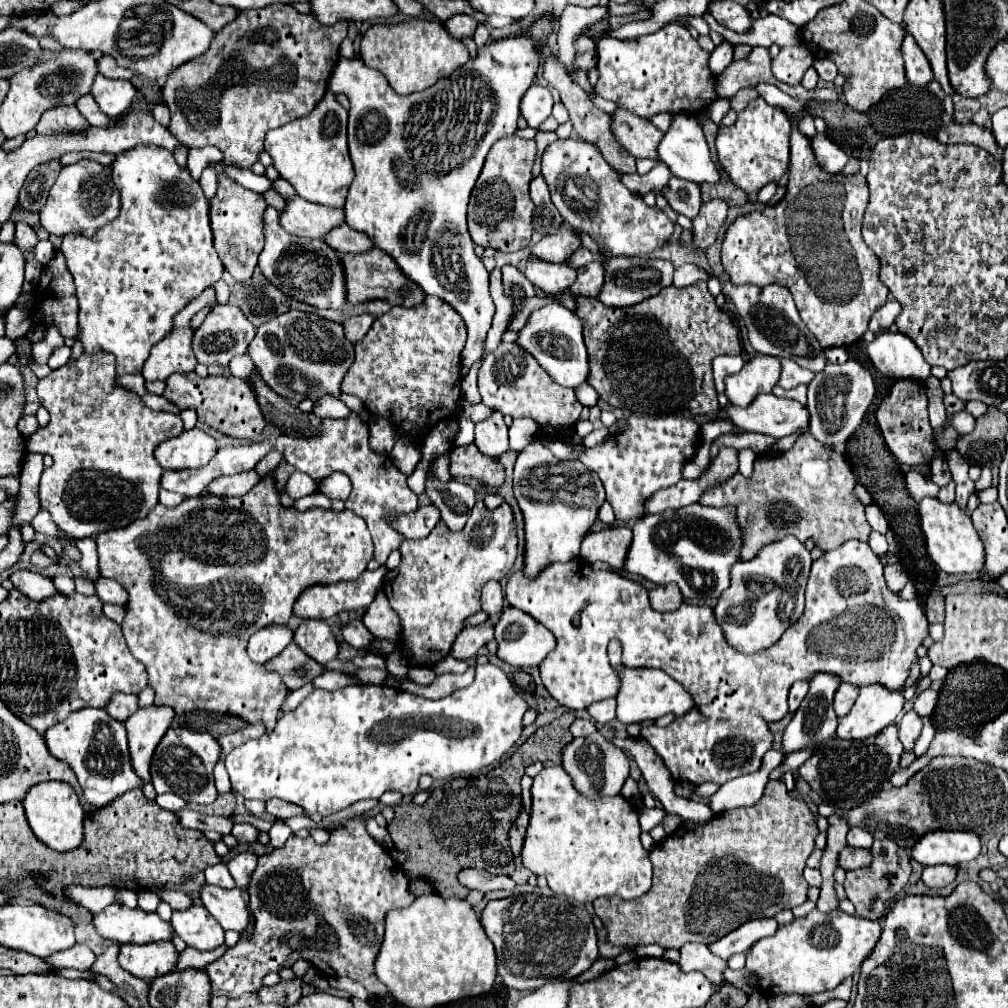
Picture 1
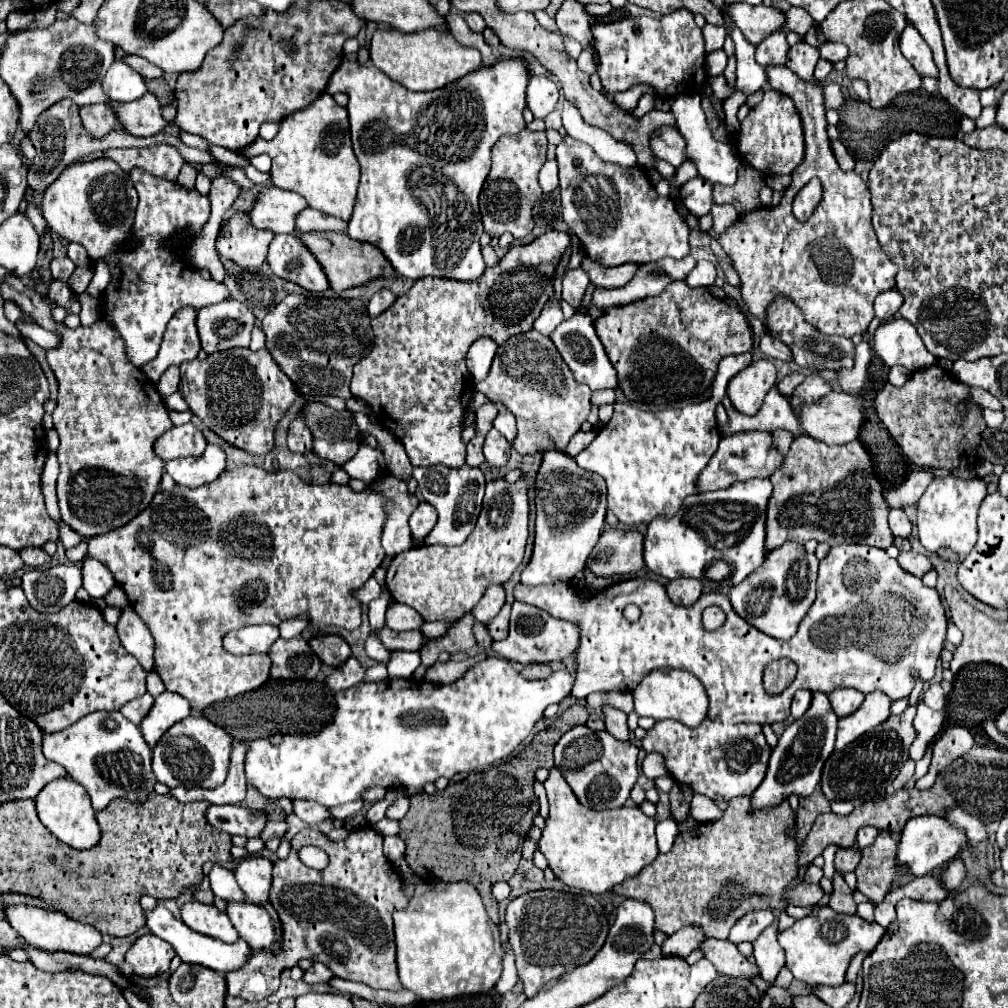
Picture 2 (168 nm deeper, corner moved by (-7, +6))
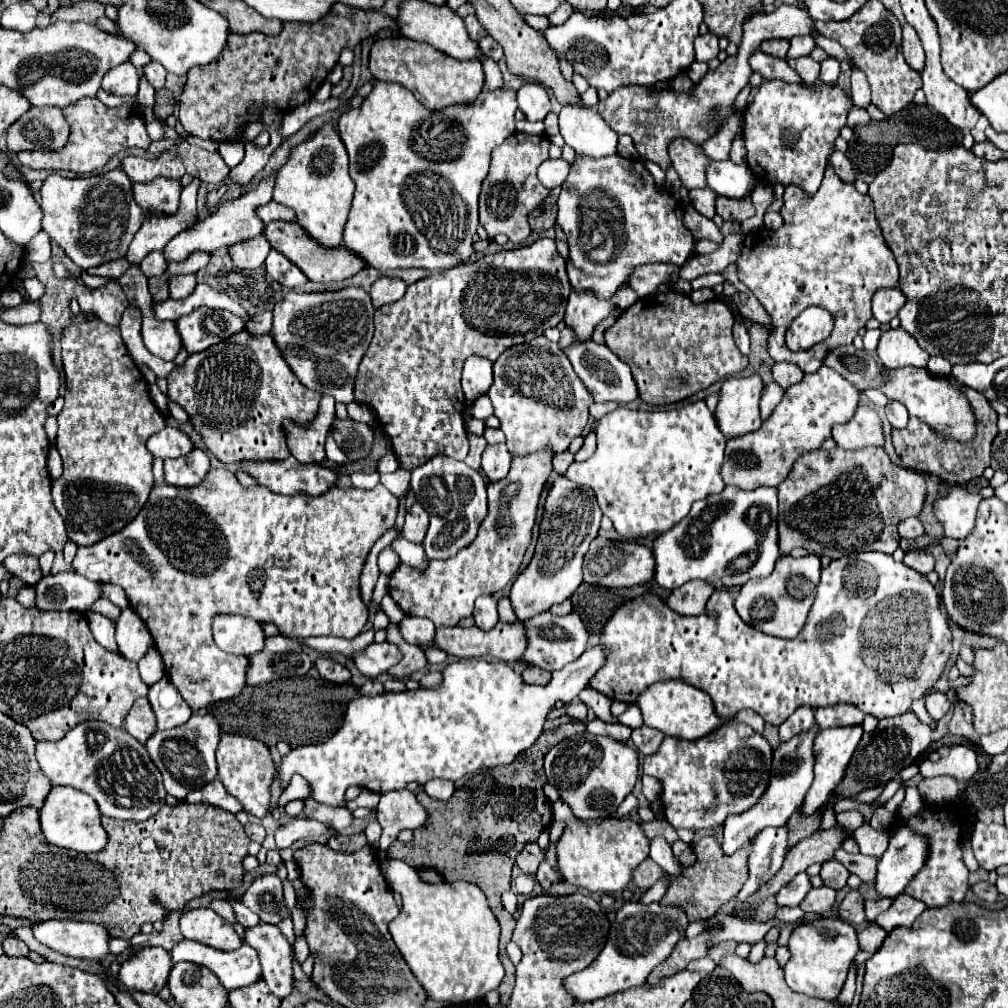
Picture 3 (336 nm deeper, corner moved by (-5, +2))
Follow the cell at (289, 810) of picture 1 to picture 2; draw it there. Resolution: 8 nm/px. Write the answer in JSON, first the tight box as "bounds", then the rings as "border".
{"bounds":[292,800,330,824],"border":[[[294,800],[292,804],[294,804],[294,814],[296,814],[300,820],[308,822],[308,824],[314,824],[314,822],[320,822],[320,820],[330,818],[328,808],[316,804],[316,802],[312,802],[312,800]]]}

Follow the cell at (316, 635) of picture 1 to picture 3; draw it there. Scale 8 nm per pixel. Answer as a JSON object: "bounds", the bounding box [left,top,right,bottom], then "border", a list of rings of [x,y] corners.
{"bounds":[316,656,350,684],"border":[[[322,656],[322,658],[316,660],[316,668],[318,668],[318,674],[324,680],[330,680],[334,684],[346,684],[350,680],[350,672],[344,666],[336,664],[334,660],[330,660],[326,656]]]}

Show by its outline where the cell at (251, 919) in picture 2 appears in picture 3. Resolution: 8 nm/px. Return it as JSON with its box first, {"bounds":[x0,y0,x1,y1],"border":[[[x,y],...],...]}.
{"bounds":[246,922,294,1000],"border":[[[262,922],[256,928],[246,930],[246,944],[250,944],[258,952],[264,982],[268,984],[268,988],[280,1000],[290,996],[294,988],[292,976],[294,954],[288,938],[280,932],[280,928]]]}

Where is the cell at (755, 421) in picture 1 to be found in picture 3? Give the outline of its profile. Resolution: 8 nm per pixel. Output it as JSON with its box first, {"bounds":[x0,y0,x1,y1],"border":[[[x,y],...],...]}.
{"bounds":[832,406,884,450],"border":[[[860,406],[856,416],[840,426],[834,426],[832,436],[836,444],[844,450],[858,450],[866,446],[884,446],[884,432],[882,420],[878,418],[876,410],[868,406]]]}

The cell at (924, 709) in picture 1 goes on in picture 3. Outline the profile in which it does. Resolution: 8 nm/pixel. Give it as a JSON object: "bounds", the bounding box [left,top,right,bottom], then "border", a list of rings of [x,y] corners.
{"bounds":[926,692,952,720],"border":[[[934,692],[934,694],[930,694],[926,698],[926,710],[928,710],[928,714],[934,720],[940,720],[940,718],[944,718],[952,710],[952,702],[950,702],[950,698],[946,694]]]}

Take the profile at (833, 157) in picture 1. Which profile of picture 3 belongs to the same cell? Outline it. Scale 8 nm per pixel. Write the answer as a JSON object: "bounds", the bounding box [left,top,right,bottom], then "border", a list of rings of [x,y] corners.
{"bounds":[830,150,854,184],"border":[[[834,150],[834,154],[830,156],[830,166],[834,168],[834,172],[848,184],[854,184],[854,170],[852,170],[852,164],[850,160],[840,152],[840,150]]]}

